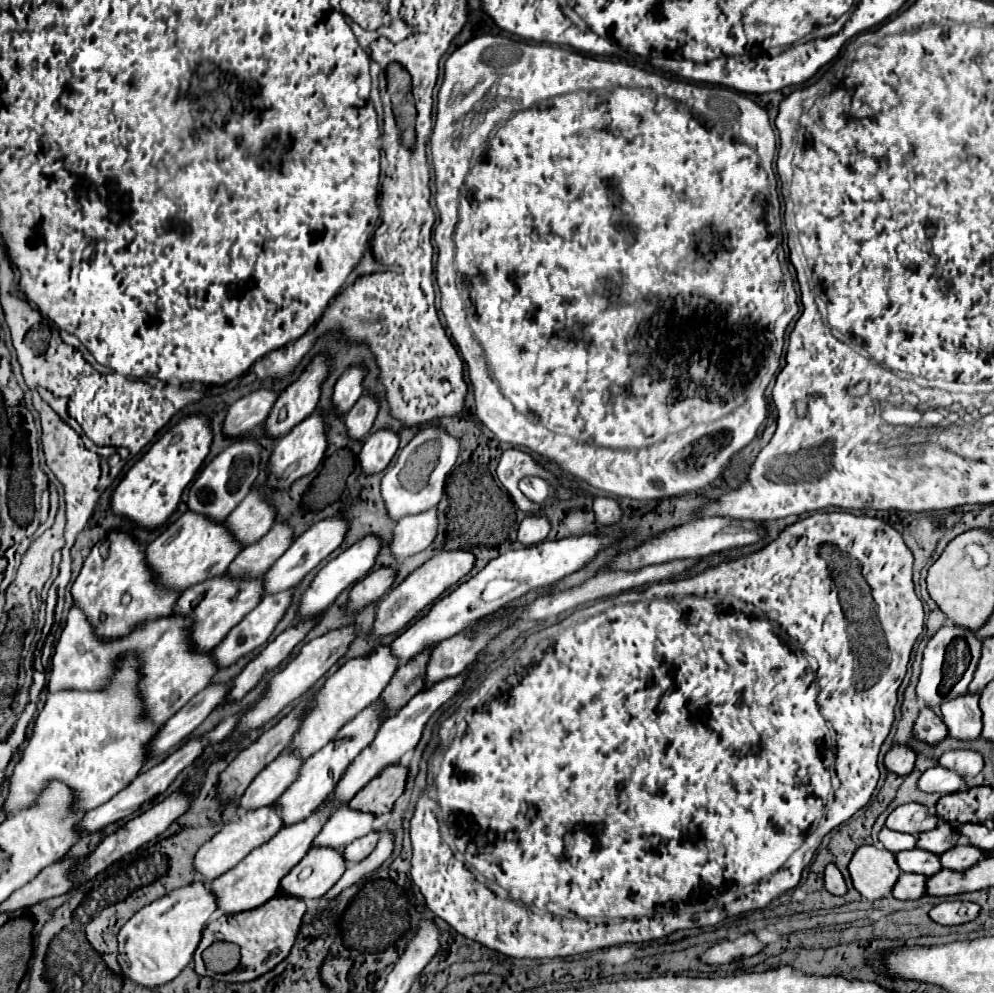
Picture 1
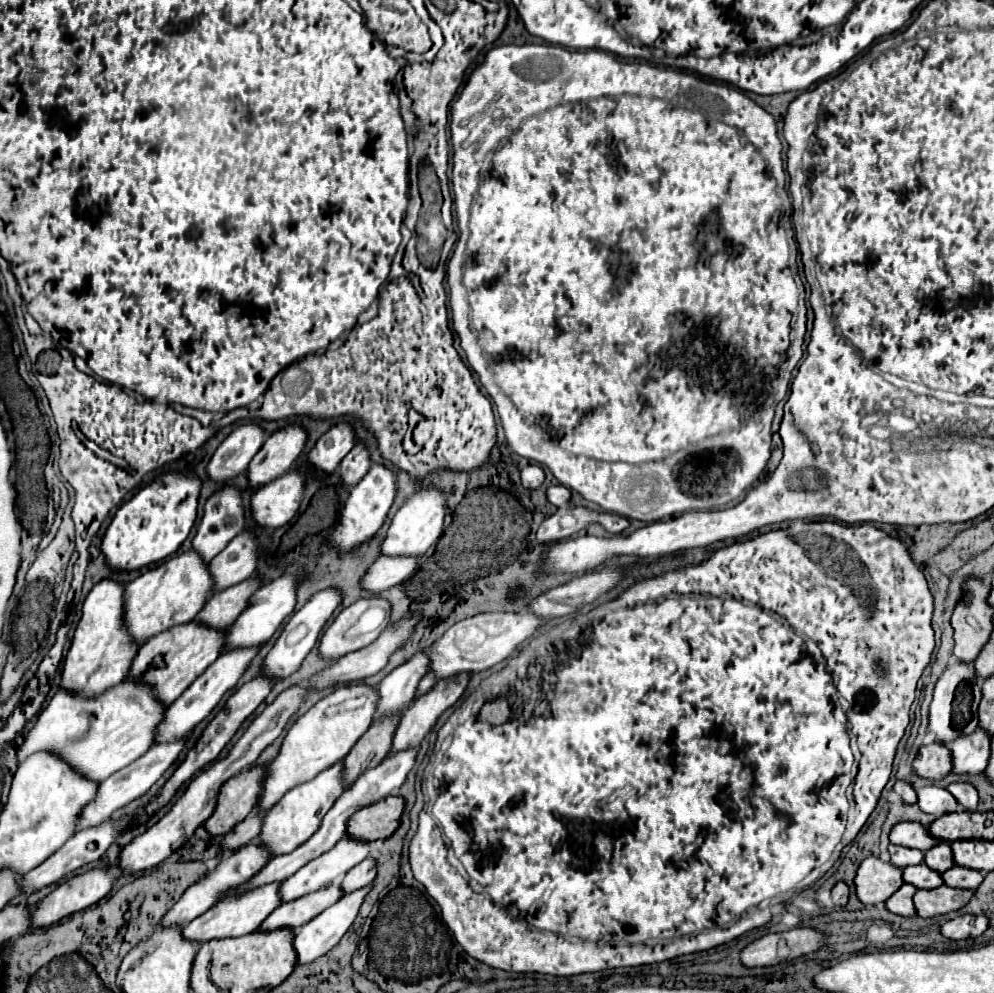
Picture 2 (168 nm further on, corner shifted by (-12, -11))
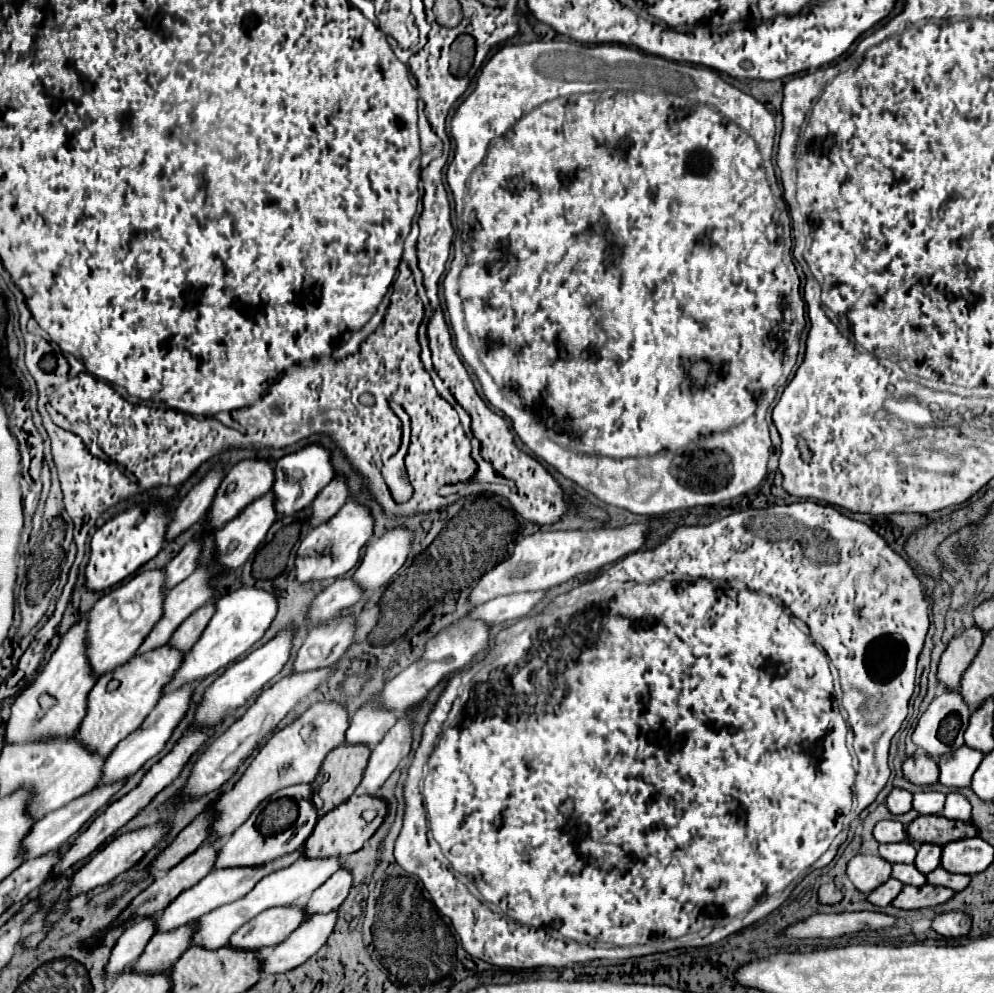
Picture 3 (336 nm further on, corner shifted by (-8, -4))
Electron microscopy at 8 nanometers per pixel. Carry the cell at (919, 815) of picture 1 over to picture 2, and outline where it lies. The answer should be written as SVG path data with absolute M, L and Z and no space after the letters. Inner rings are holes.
M899 822L891 828L889 832L889 842L897 844L897 846L905 846L905 848L917 848L917 850L929 850L935 844L939 844L941 840L929 836L929 832L917 824L917 822Z

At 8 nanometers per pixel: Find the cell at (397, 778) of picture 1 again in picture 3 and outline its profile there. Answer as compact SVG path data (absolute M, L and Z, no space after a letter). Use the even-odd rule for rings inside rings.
M353 795L347 801L343 801L333 811L319 817L309 841L309 857L343 857L347 853L355 853L363 847L367 839L373 837L373 833L379 829L387 815L387 803L381 797L373 795ZM369 811L369 819L363 817L363 813Z

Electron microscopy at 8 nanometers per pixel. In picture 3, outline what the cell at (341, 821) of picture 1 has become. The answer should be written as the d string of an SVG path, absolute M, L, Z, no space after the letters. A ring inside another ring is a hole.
M303 857L301 861L295 861L293 865L289 865L289 869L281 869L277 873L271 873L267 877L263 877L251 893L247 893L243 899L233 901L225 907L219 907L211 913L207 913L205 917L199 919L199 931L193 937L195 945L203 945L207 949L217 949L221 945L229 943L229 937L233 931L237 931L245 921L253 919L257 913L269 909L269 907L281 907L281 905L295 905L304 907L311 898L311 893L321 887L337 869L341 867L341 859L339 857Z

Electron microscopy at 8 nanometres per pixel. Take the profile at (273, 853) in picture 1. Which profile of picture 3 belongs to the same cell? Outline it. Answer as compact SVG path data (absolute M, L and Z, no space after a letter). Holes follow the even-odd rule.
M197 921L181 925L179 929L155 933L135 963L137 971L169 971L171 965L185 953L185 949L191 947L193 935L197 933L195 923Z

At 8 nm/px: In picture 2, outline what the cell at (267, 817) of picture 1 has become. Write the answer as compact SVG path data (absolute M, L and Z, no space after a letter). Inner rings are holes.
M251 842L251 844L245 844L241 850L233 852L233 856L231 856L231 854L229 854L229 856L223 856L213 870L209 870L203 878L199 878L193 886L189 886L189 888L185 890L185 894L175 902L175 906L169 908L169 912L161 918L159 926L165 926L165 928L167 928L167 926L185 926L185 924L189 924L193 918L197 918L197 916L201 916L205 910L209 910L209 908L219 900L221 892L227 892L229 888L237 888L239 884L247 882L247 880L249 880L255 872L259 872L267 862L269 862L269 854L265 852L265 848L261 848L261 846L253 844L253 842Z

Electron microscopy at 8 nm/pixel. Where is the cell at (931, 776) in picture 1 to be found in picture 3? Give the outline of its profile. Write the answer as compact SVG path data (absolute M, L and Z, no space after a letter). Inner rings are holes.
M921 791L913 795L913 809L921 815L937 815L943 811L945 795L939 791Z

